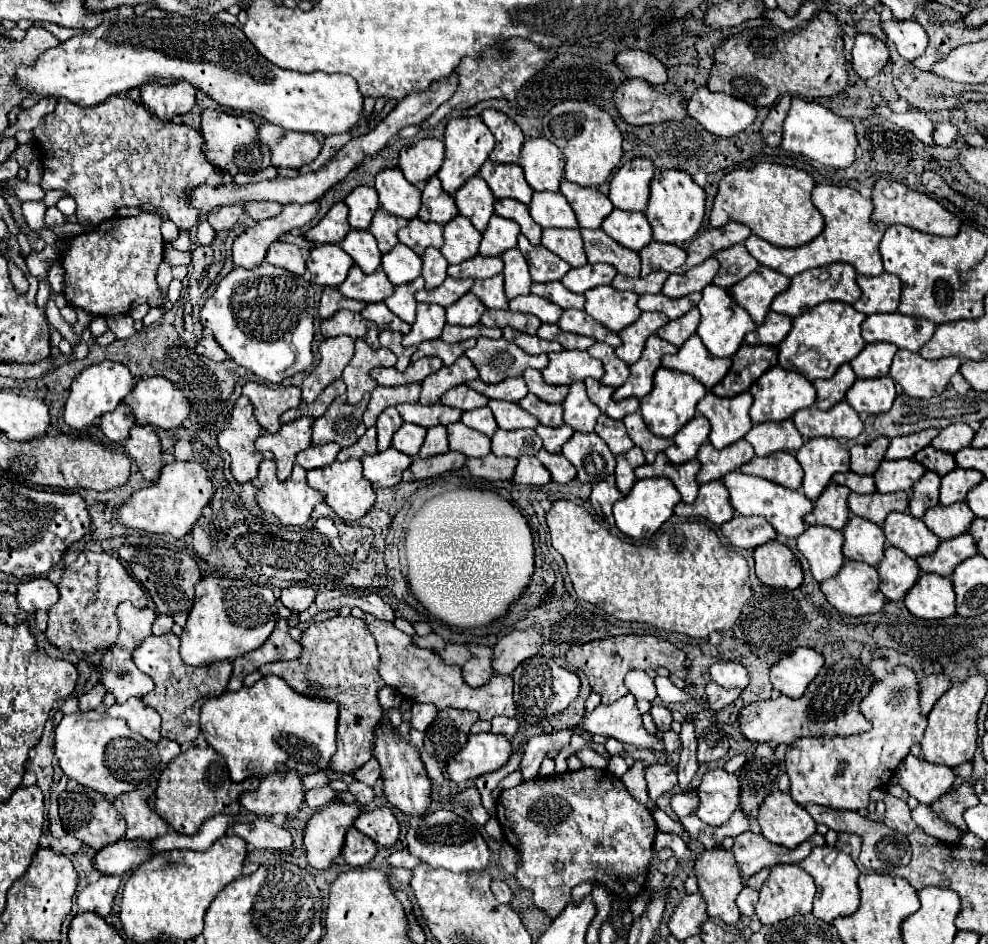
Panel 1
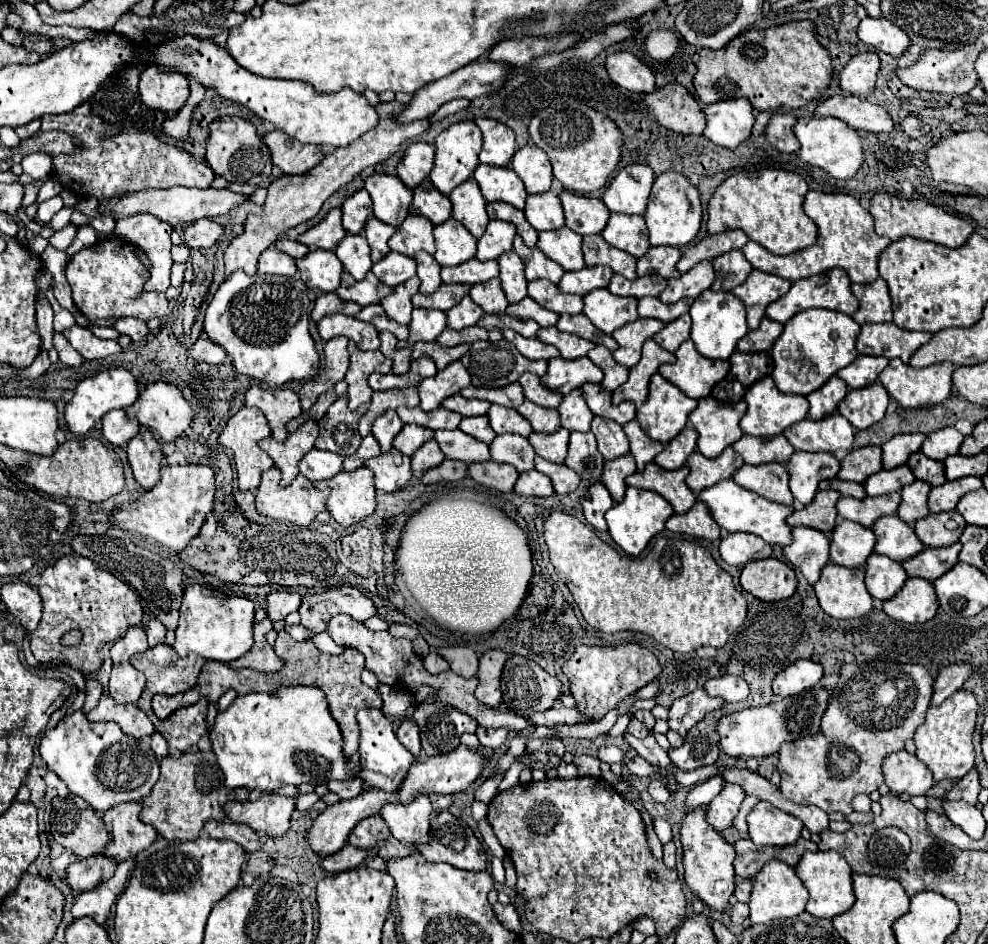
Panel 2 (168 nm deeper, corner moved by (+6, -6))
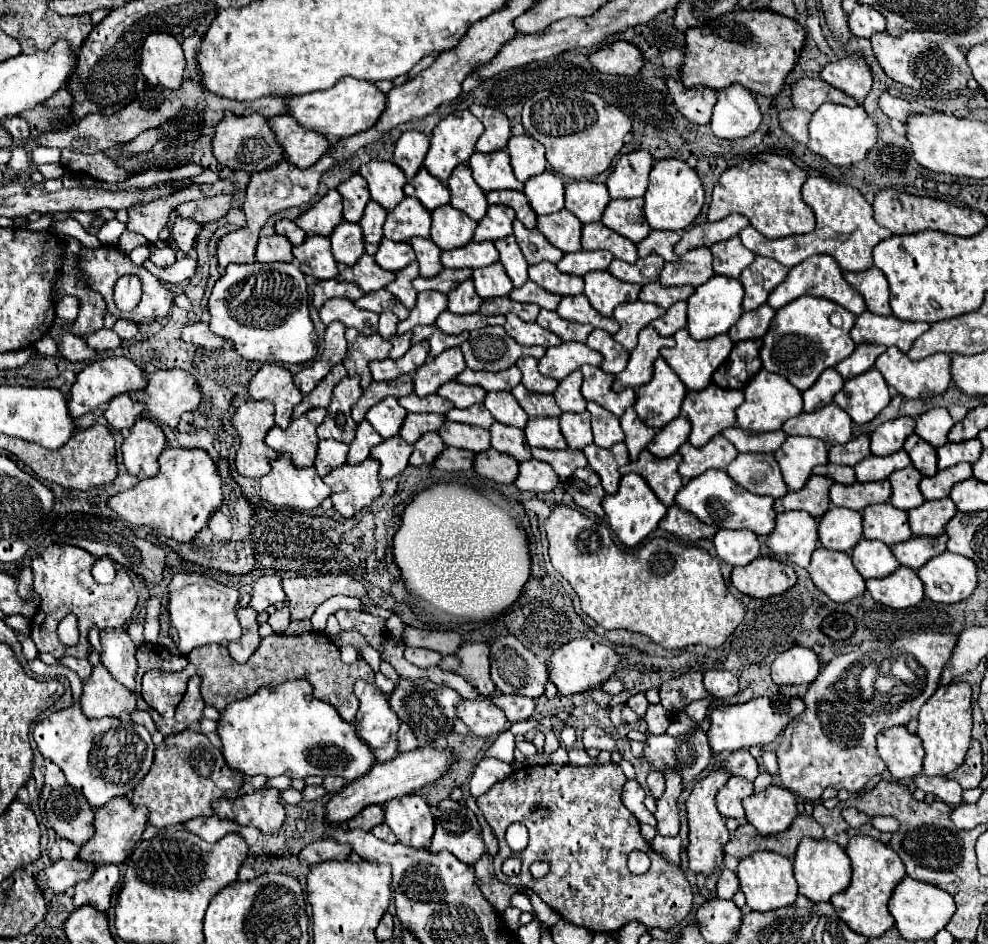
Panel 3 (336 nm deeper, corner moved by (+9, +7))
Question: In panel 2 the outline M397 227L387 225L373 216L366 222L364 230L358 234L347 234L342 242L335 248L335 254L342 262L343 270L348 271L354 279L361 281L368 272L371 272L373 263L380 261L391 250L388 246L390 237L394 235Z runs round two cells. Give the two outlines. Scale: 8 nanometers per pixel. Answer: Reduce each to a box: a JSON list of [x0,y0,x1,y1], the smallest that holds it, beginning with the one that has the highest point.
[[363,216,397,263],[335,232,371,281]]

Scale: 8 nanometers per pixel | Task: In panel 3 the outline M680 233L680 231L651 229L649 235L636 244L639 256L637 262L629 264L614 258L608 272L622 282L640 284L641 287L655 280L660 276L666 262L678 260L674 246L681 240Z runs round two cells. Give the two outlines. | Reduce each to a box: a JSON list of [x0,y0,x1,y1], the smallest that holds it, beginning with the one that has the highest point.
[[636,229,681,262],[608,254,666,287]]

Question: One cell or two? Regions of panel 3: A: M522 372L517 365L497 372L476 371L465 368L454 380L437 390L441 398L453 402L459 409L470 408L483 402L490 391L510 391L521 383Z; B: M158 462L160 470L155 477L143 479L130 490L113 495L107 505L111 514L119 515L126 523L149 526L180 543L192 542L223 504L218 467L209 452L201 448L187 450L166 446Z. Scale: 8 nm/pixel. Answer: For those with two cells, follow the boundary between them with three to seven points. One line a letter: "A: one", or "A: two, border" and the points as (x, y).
A: two, border (456, 378), (460, 383), (479, 385), (487, 391)
B: one

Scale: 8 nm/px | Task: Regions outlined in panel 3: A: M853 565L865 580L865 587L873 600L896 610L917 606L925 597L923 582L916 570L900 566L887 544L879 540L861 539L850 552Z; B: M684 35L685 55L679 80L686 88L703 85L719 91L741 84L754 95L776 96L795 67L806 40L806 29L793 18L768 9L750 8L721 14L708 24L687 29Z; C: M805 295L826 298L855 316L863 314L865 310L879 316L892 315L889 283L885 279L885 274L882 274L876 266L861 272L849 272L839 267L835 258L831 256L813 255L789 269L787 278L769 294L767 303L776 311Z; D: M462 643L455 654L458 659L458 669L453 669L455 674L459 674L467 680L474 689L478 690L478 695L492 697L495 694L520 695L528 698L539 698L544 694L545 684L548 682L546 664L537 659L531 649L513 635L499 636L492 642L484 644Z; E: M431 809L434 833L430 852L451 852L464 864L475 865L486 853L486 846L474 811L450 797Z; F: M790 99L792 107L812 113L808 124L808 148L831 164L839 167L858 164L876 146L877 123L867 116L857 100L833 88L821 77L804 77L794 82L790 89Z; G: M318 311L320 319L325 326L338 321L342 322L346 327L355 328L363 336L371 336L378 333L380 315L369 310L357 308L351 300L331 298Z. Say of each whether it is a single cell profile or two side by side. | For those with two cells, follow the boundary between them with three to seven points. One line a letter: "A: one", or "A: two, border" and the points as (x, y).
A: two, border (899, 564), (891, 573), (883, 577), (872, 577), (865, 581)
B: one
C: two, border (844, 271), (842, 277), (863, 298), (867, 309)
D: two, border (489, 643), (489, 675), (497, 693)
E: one
F: two, border (858, 105), (848, 107), (839, 103), (825, 102), (812, 113)
G: one

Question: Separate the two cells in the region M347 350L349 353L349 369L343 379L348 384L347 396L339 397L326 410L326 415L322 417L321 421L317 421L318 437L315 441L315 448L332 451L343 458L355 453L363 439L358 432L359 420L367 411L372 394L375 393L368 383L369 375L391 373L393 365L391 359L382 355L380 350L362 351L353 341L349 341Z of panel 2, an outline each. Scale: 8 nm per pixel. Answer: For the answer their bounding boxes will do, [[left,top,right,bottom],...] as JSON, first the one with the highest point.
[[343,341,393,410],[315,396,368,458]]

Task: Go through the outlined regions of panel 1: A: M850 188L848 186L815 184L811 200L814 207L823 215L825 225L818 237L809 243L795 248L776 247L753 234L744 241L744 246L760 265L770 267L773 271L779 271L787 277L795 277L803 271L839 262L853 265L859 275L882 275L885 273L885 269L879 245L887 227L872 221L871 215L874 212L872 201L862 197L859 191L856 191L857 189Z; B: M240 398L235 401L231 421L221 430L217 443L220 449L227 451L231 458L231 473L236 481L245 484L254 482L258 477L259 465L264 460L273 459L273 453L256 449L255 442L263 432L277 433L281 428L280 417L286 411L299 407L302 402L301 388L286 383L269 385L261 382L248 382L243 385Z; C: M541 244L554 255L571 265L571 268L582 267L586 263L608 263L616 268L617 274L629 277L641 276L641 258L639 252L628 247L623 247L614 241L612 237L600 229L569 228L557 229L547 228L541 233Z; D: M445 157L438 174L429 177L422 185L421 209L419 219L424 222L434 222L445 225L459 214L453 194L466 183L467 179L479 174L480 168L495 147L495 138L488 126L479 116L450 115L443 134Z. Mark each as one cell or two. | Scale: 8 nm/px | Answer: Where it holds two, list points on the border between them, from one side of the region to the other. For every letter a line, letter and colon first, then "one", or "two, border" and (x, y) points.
A: one
B: two, border (243, 395), (249, 398), (254, 407), (254, 416), (264, 430)
C: two, border (581, 228), (580, 236), (588, 262)
D: two, border (437, 175), (441, 186), (452, 195)

